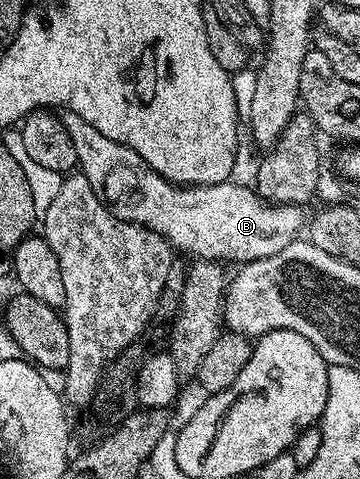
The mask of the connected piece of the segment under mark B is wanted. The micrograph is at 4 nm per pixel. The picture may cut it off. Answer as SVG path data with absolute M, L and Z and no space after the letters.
M62 110L60 117L64 128L68 128L72 148L76 148L80 173L92 184L98 199L120 220L154 230L175 251L191 254L191 259L223 264L264 260L288 248L307 225L308 214L302 206L275 206L273 202L265 202L257 189L249 190L237 180L209 184L169 182L135 150L108 140L108 136L96 132L76 112Z

